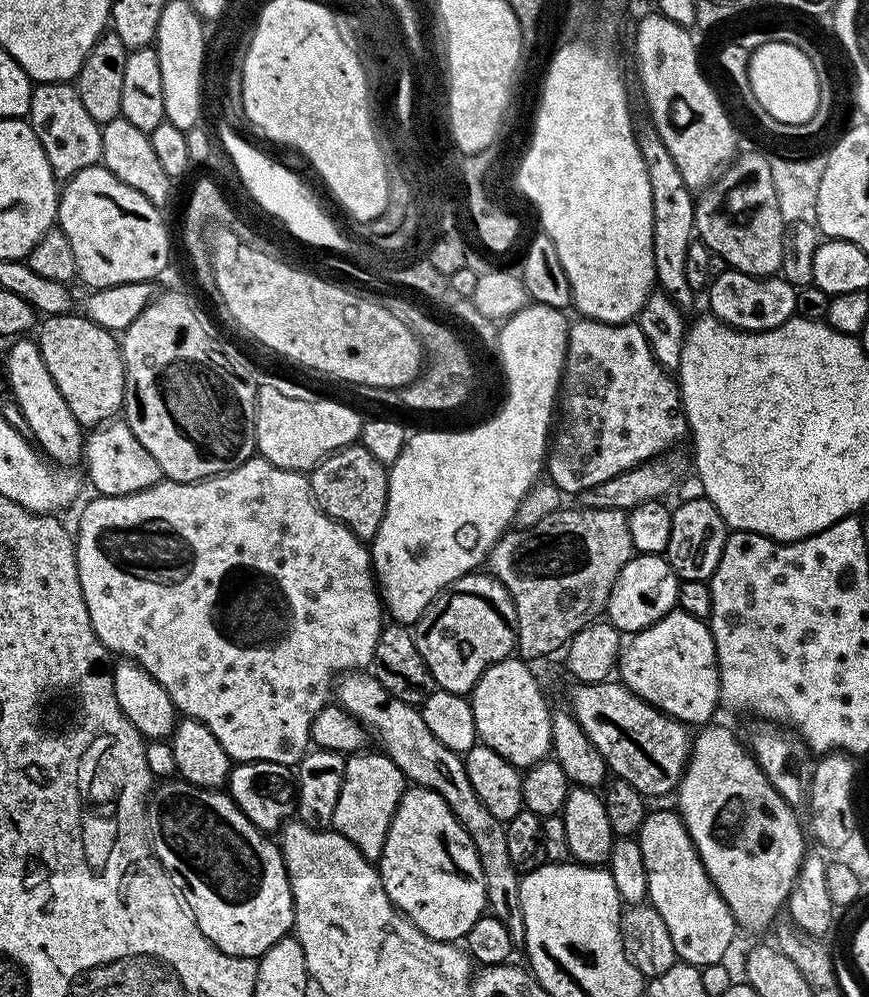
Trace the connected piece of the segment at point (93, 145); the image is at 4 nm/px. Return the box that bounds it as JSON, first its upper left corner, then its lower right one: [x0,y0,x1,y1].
[30,83,102,182]

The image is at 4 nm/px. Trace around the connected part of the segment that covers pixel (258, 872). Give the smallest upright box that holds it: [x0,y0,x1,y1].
[146,778,294,958]

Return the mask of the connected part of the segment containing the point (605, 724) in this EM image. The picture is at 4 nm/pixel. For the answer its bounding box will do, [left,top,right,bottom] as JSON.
[570,679,693,798]

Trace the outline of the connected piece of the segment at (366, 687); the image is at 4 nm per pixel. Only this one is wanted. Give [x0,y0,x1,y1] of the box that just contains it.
[334,671,526,946]

